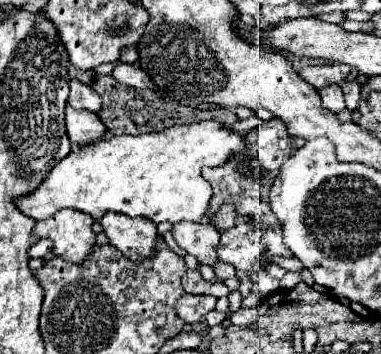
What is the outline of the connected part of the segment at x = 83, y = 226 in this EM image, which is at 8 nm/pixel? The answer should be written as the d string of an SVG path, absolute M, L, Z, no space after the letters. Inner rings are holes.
M60 210L52 218L36 222L32 236L34 238L50 238L52 254L68 260L72 264L80 264L94 246L92 232L92 216L76 210Z

